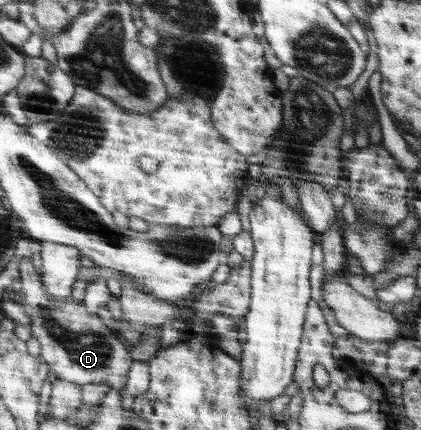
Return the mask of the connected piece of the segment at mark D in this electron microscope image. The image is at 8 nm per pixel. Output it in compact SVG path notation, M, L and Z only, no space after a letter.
M23 260L19 271L21 303L31 319L31 337L37 339L41 346L40 358L47 360L59 380L80 386L106 383L117 392L121 391L127 383L128 371L134 360L111 329L100 321L99 314L89 313L84 300L73 297L67 298L61 305L54 304L32 260Z

